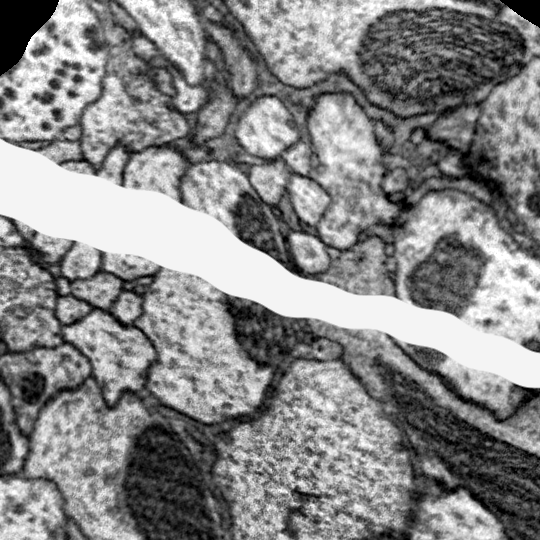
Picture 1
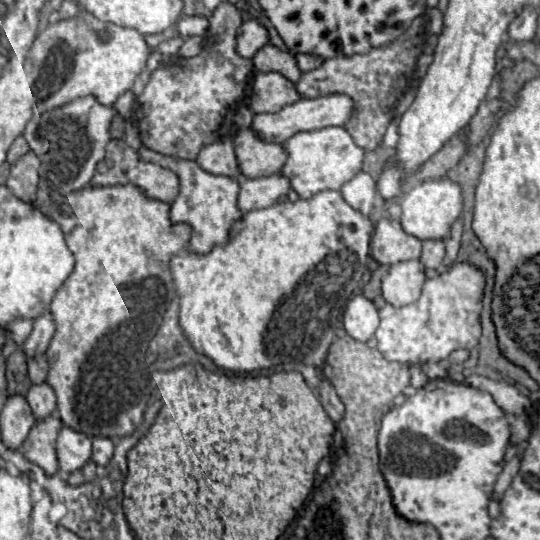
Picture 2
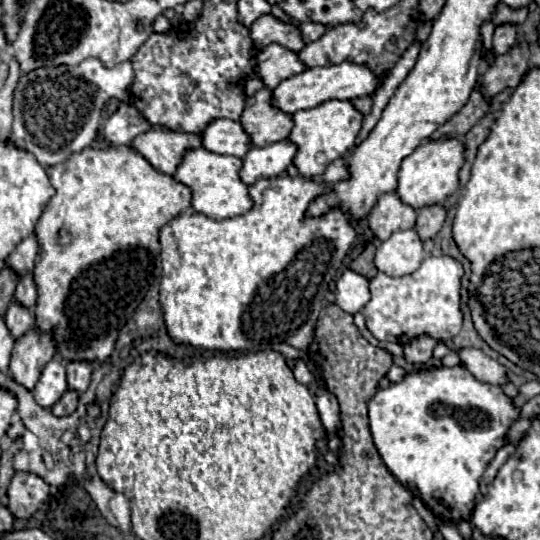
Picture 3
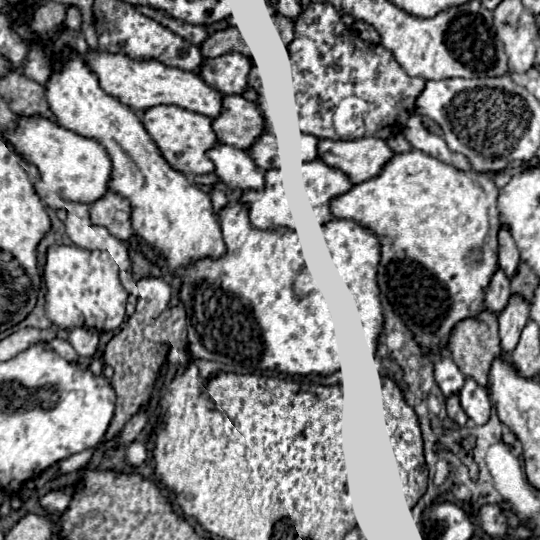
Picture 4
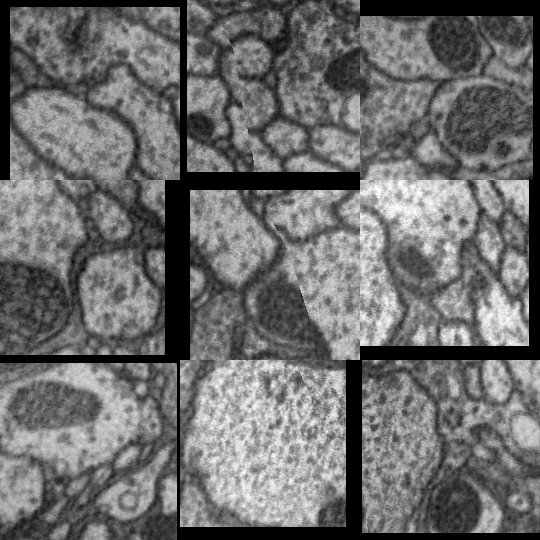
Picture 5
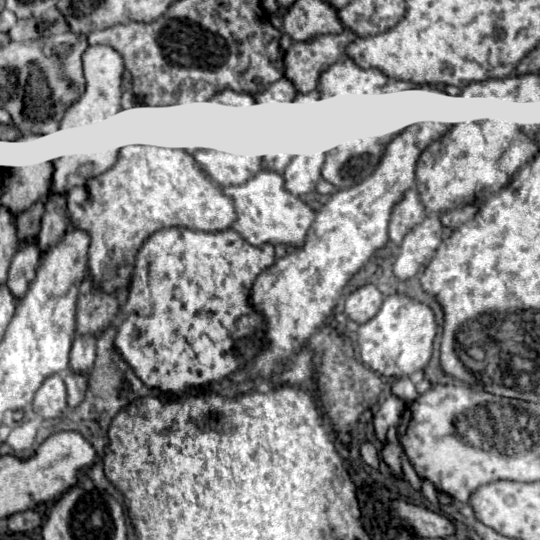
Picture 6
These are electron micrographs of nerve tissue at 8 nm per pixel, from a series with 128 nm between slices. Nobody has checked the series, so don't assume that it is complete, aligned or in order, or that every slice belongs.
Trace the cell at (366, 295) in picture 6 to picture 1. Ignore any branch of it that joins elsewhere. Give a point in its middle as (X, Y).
(312, 256)

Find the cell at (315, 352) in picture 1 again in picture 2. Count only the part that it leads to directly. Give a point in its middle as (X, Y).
(331, 403)

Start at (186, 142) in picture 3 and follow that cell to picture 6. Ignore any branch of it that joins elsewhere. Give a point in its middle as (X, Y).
(234, 160)

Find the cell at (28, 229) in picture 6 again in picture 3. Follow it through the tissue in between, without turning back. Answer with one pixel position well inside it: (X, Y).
(5, 285)

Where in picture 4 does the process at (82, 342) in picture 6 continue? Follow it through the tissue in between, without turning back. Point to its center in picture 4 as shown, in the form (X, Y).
(446, 376)

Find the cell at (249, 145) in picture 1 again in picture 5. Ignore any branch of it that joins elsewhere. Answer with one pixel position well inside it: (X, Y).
(93, 146)

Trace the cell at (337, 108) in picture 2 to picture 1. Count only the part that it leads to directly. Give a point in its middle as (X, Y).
(80, 264)

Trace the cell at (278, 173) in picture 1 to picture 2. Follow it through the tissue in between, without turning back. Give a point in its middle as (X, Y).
(390, 245)

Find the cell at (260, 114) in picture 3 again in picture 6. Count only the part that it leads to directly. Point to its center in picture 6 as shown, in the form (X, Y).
(304, 63)

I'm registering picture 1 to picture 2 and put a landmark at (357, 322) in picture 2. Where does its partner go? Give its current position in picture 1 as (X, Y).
(306, 252)

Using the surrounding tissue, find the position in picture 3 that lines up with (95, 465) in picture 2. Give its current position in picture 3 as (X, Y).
(71, 407)

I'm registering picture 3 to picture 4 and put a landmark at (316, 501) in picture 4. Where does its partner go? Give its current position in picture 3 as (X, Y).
(166, 478)

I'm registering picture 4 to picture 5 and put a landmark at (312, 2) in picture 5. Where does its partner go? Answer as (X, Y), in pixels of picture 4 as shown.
(313, 7)

